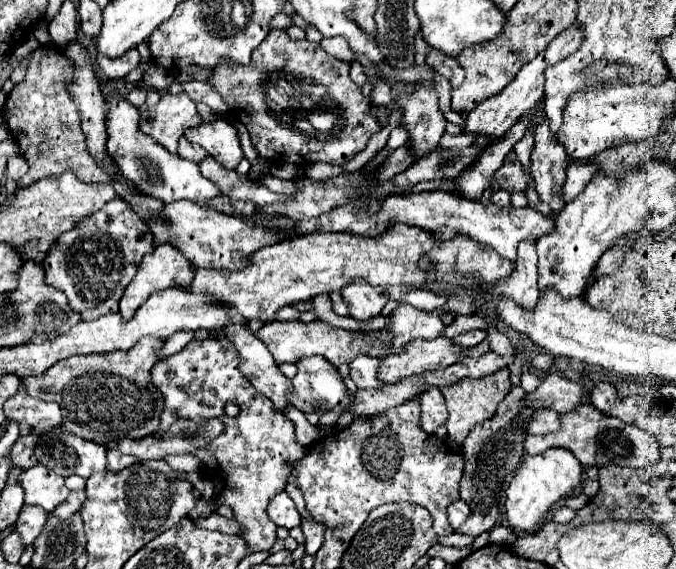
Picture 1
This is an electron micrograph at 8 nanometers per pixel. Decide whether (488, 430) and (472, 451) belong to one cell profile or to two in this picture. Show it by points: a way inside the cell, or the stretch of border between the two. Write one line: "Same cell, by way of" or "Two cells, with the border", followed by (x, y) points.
Same cell, by way of (480, 442)

